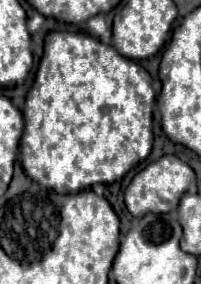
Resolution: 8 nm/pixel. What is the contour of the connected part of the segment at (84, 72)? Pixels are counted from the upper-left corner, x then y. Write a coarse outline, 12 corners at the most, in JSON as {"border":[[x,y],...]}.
{"border":[[50,32],[22,111],[24,172],[60,194],[152,150],[152,78]]}

